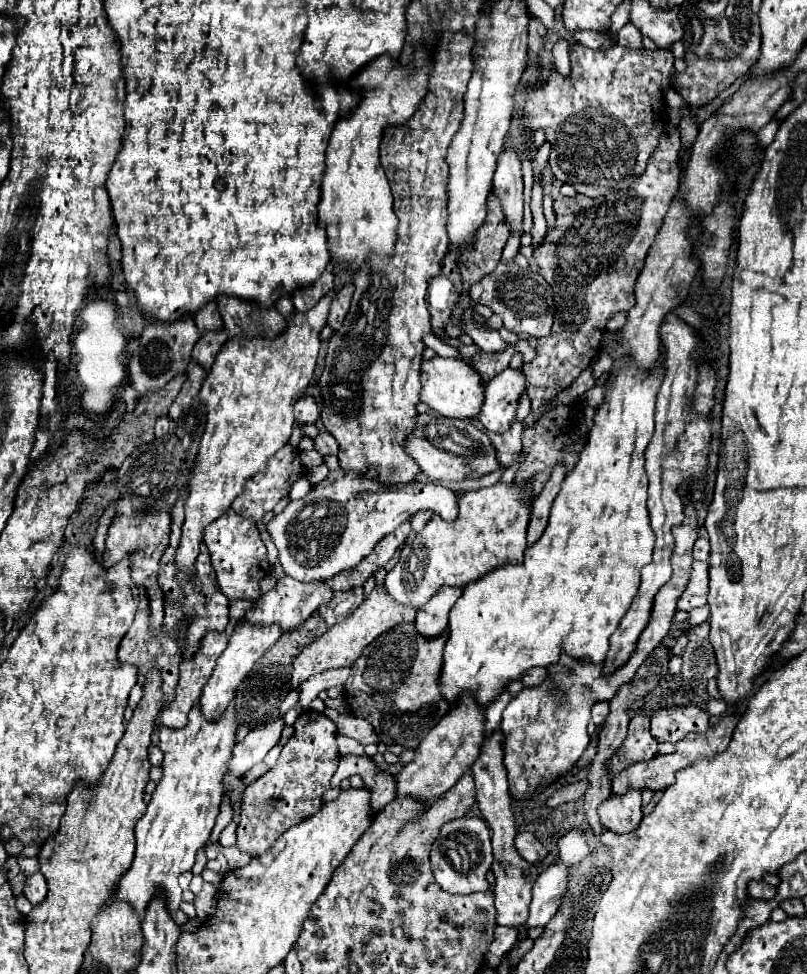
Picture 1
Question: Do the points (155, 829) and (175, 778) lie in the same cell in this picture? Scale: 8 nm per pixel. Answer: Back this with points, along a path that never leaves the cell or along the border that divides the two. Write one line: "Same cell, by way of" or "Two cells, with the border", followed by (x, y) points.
Same cell, by way of (168, 804)

